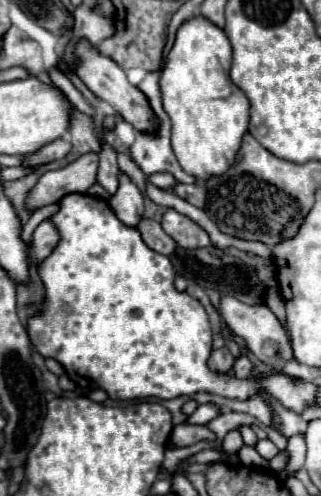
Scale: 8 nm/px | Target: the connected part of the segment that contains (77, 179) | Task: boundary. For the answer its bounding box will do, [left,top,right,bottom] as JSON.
[27,153,97,209]

